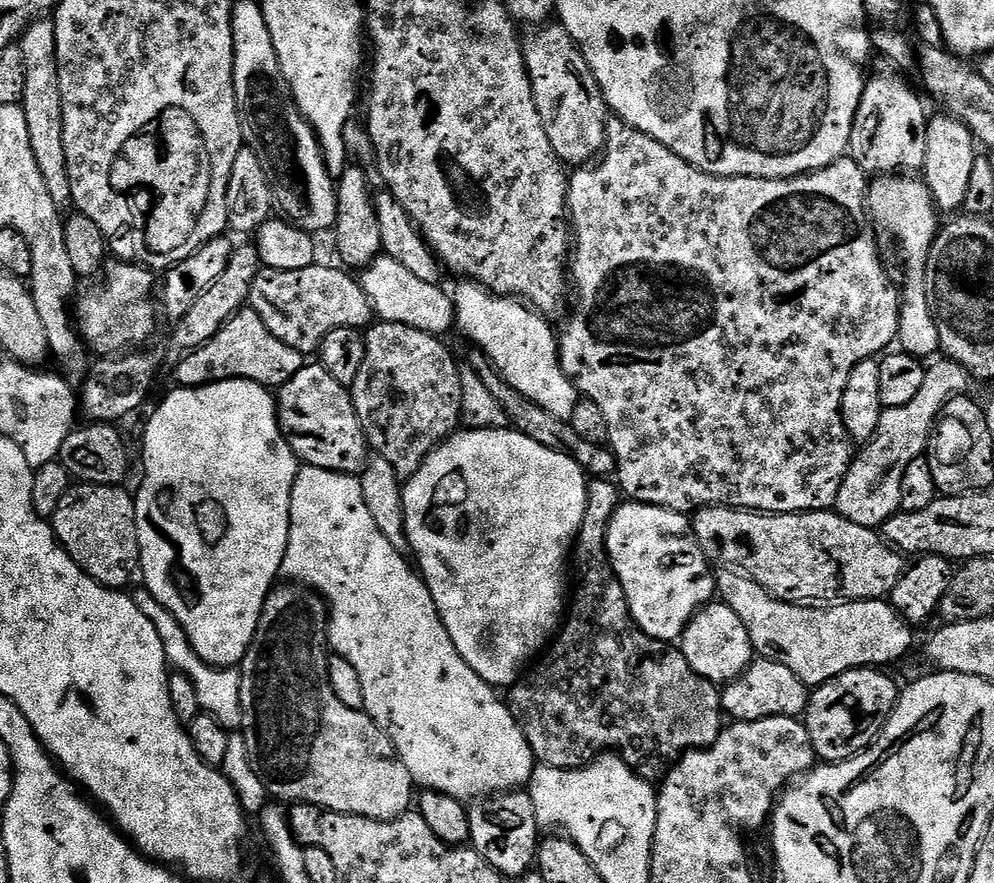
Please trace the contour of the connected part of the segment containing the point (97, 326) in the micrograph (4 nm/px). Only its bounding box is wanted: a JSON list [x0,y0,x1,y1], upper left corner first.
[74,262,158,358]

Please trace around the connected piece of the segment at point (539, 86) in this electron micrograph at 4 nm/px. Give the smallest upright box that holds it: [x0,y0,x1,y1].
[523,23,610,166]

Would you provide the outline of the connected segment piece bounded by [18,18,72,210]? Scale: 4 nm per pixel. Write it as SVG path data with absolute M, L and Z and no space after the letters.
M37 18L24 31L18 41L22 54L22 62L26 66L26 90L22 90L19 105L26 114L26 127L30 129L30 150L34 150L34 158L38 161L38 170L42 170L42 179L46 181L46 190L50 190L50 198L54 198L56 207L64 210L72 204L70 190L70 170L66 166L66 142L62 126L62 86L58 78L58 38L56 22L52 18Z

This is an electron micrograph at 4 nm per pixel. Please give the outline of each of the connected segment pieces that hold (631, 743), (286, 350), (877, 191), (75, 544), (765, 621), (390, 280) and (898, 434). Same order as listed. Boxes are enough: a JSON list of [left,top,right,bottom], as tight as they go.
[[506,479,722,782],[175,306,305,388],[866,174,940,357],[50,483,140,589],[715,567,913,686],[358,254,456,337],[835,358,970,529]]

